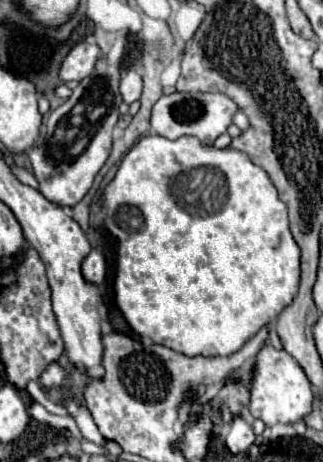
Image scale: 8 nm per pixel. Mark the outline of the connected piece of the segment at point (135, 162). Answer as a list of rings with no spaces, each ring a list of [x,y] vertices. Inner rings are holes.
[[[142,135],[140,141],[122,159],[114,179],[102,191],[100,205],[106,209],[104,229],[116,241],[116,277],[114,277],[116,305],[136,335],[148,337],[158,345],[174,349],[186,357],[198,357],[198,355],[200,357],[230,357],[250,337],[254,337],[264,325],[268,325],[270,319],[276,319],[280,315],[280,311],[292,303],[292,299],[298,291],[300,249],[288,229],[288,207],[284,201],[280,201],[278,191],[272,185],[268,173],[262,167],[254,165],[250,161],[250,157],[238,149],[230,149],[230,147],[218,149],[214,145],[204,145],[196,137],[178,137],[172,141],[172,139],[166,139],[160,135]],[[202,197],[206,199],[206,203],[204,203],[206,207],[196,205],[196,199],[200,201]]]

